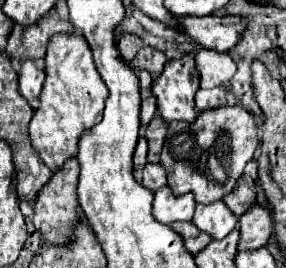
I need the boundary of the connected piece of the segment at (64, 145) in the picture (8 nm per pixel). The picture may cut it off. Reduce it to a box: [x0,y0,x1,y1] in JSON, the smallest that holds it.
[30,33,108,169]

